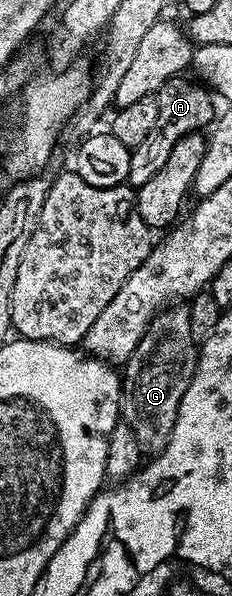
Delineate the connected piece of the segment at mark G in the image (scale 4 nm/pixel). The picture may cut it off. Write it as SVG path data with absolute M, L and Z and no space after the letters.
M172 304L153 318L148 331L138 340L138 348L122 366L122 418L134 432L141 455L161 454L170 444L178 408L196 371L198 343L190 336L187 305Z

